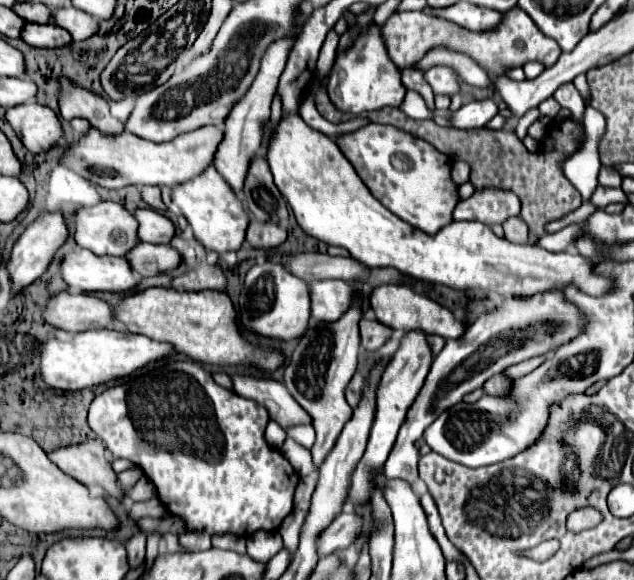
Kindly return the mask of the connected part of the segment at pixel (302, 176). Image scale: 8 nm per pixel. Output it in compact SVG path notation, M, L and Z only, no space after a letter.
M287 116L279 122L269 142L267 162L279 192L293 208L297 224L313 238L347 248L355 260L363 262L369 268L391 266L407 276L415 276L433 284L443 284L455 290L479 288L513 298L529 298L539 292L563 290L571 284L589 296L605 296L611 288L615 288L613 278L595 272L595 264L587 264L583 256L569 252L547 252L545 248L537 248L535 244L513 244L505 238L495 236L493 230L483 222L451 222L435 236L419 232L419 228L411 228L411 224L399 220L393 212L383 208L383 204L369 192L369 188L363 184L363 180L359 180L355 168L347 162L335 140L313 130L299 116Z

